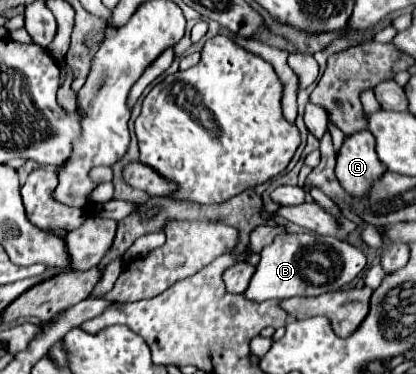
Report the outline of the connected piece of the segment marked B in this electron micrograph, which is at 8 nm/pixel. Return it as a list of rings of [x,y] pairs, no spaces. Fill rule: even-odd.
[[[297,233],[277,235],[271,245],[261,249],[261,259],[245,291],[245,297],[255,301],[265,299],[287,299],[287,297],[313,297],[325,291],[337,291],[351,283],[365,267],[365,255],[361,249],[349,245],[347,241],[335,237],[309,235],[307,247],[305,239]]]

